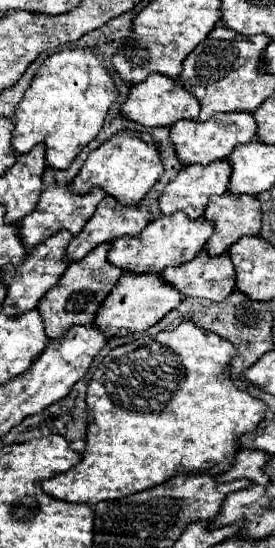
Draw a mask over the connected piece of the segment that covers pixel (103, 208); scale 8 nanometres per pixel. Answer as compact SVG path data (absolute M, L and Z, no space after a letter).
M105 196L85 228L73 236L65 250L67 262L79 262L95 246L111 242L119 236L137 236L149 224L149 212L139 206L121 206L111 196Z

